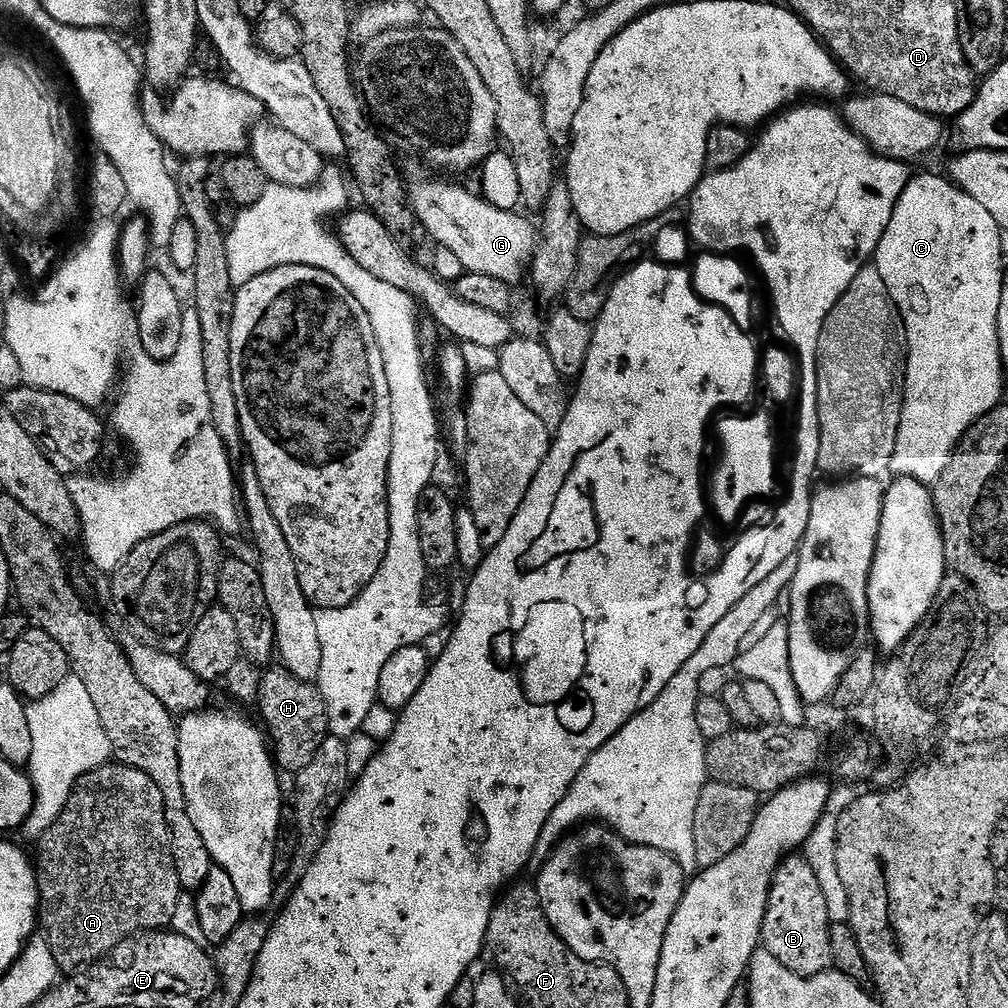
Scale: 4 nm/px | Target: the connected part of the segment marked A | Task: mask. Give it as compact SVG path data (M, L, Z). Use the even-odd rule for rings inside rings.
M109 762L103 764L101 768L95 768L93 772L87 772L84 777L77 780L62 814L58 814L58 822L54 822L54 826L50 826L50 830L46 830L46 834L40 836L35 848L36 885L40 891L38 928L44 939L47 940L50 950L54 954L54 962L61 973L79 974L108 958L108 955L119 944L126 943L125 945L127 945L129 941L141 934L167 929L171 925L168 923L176 916L176 907L180 904L182 889L176 867L172 861L172 837L168 834L162 790L158 790L158 786L154 786L154 782L146 774L142 774L142 770L134 770L119 762Z

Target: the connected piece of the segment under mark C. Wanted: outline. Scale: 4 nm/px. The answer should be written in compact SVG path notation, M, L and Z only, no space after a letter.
M916 176L909 179L904 193L898 198L894 214L886 226L876 248L874 266L878 274L882 274L882 282L886 282L886 290L894 298L898 310L906 326L908 339L908 369L904 383L904 405L901 410L901 424L897 434L896 450L891 457L891 463L896 463L896 472L911 475L916 480L929 486L935 485L936 480L946 470L946 462L952 456L960 439L968 433L968 427L976 420L981 420L990 410L994 410L1004 399L1004 372L1006 366L1000 357L1000 343L998 342L998 306L1002 306L1002 282L1006 278L1004 272L1004 248L1000 245L1002 229L998 222L994 222L990 210L985 210L982 202L972 198L952 183L951 179L940 176Z

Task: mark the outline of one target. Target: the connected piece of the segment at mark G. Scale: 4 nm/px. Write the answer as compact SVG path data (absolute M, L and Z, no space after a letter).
M420 180L410 188L410 203L417 221L436 239L435 243L446 247L452 254L461 259L465 272L477 272L478 274L490 274L496 278L502 278L509 286L515 285L515 280L520 275L525 275L526 265L531 261L532 253L538 243L538 232L524 216L516 216L515 211L507 212L498 206L494 206L483 195L471 192L460 184L447 184L444 180Z

